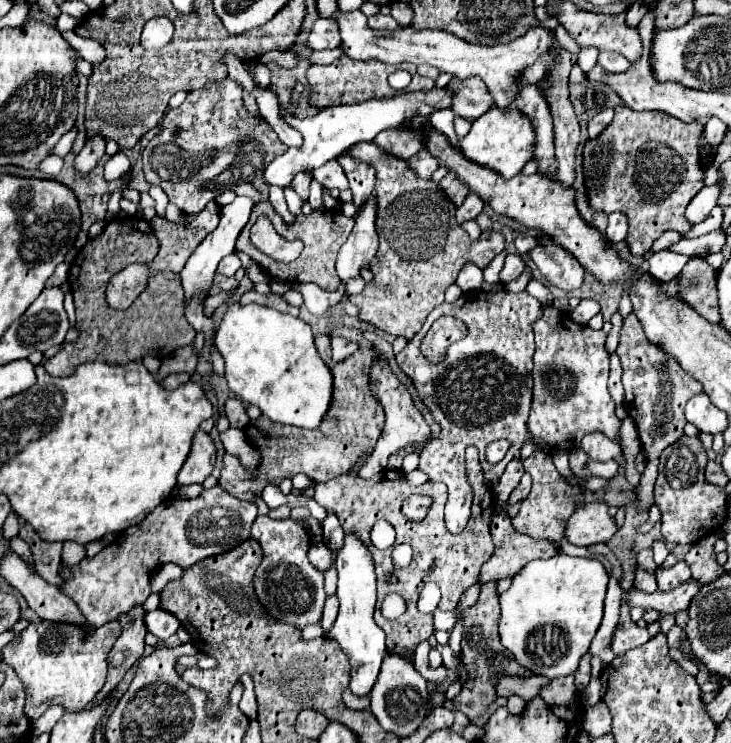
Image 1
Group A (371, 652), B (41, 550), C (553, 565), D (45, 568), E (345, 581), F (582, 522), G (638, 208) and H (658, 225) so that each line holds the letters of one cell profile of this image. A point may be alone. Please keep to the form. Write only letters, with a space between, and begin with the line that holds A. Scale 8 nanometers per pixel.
A E
B D
C
F
G H

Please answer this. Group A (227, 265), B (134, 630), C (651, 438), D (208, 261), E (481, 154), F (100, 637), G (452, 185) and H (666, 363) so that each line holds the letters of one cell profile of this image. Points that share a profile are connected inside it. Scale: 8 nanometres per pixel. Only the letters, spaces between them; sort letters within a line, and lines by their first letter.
A
B
C H
D
E
F
G

